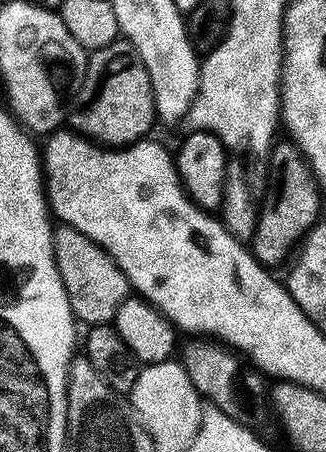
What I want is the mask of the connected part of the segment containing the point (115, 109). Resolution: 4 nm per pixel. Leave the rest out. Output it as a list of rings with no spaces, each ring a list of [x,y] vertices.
[[[114,43],[102,49],[94,49],[88,54],[81,92],[77,94],[75,104],[67,114],[67,125],[72,132],[87,137],[102,147],[124,147],[148,138],[152,134],[149,132],[153,129],[153,123],[158,120],[147,68],[133,48],[120,49],[119,46],[120,44]]]

